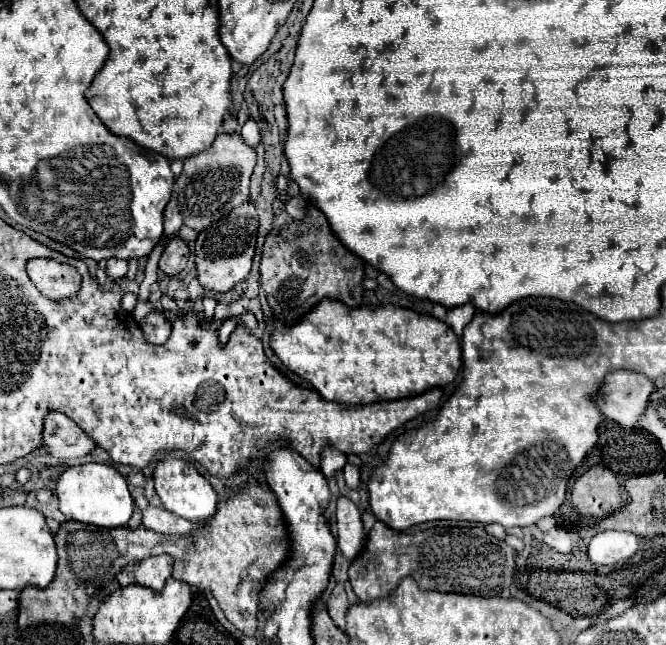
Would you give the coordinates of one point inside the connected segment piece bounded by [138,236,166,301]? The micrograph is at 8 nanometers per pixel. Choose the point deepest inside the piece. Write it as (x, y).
(152, 268)

